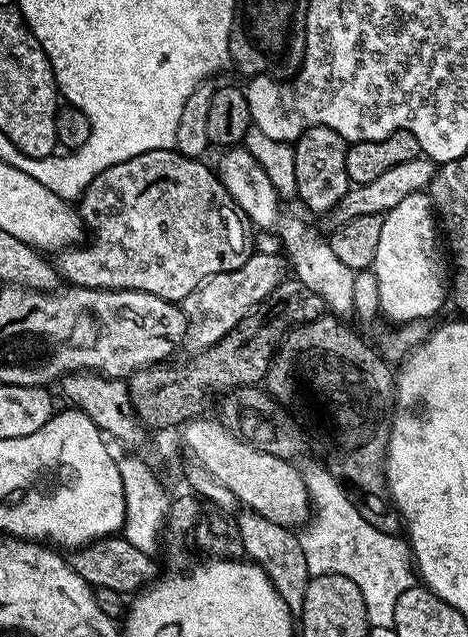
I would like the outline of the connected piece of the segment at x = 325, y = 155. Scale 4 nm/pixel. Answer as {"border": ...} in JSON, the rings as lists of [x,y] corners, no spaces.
{"border":[[[313,126],[308,128],[293,143],[294,152],[294,188],[299,198],[314,214],[325,215],[338,205],[340,199],[351,188],[346,163],[346,147],[348,143],[332,128]]]}

